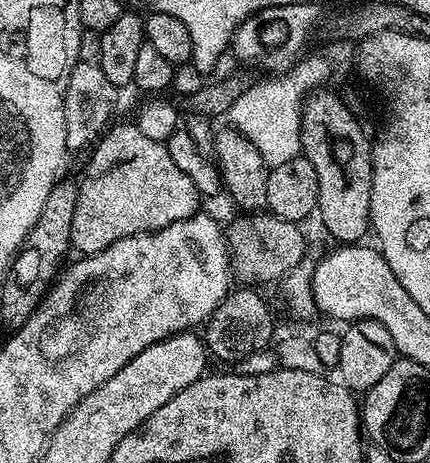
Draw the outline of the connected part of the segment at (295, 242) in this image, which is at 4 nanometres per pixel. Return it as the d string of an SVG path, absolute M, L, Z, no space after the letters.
M240 214L232 225L227 225L230 272L244 286L260 286L267 280L279 281L299 264L305 263L304 232L299 223L283 220L271 214Z

